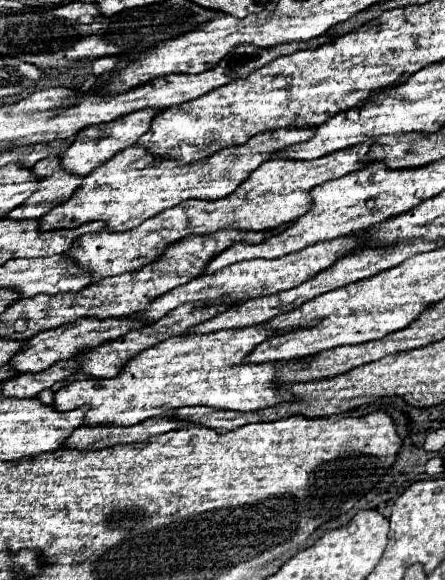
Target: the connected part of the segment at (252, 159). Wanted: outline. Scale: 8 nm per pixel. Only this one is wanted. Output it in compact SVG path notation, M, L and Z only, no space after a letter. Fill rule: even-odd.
M285 127L265 131L253 135L245 145L227 147L207 159L199 159L187 165L151 157L143 147L127 147L127 151L119 151L119 155L111 157L107 163L103 163L103 167L91 171L91 175L85 175L83 187L79 187L79 191L75 191L75 195L71 195L67 203L59 203L59 207L53 207L47 215L39 217L39 231L73 229L89 221L103 221L105 229L109 231L129 231L133 227L139 227L145 219L155 217L185 199L221 199L233 193L255 167L271 157L271 153L287 145L307 141L311 139L311 135L311 127Z

